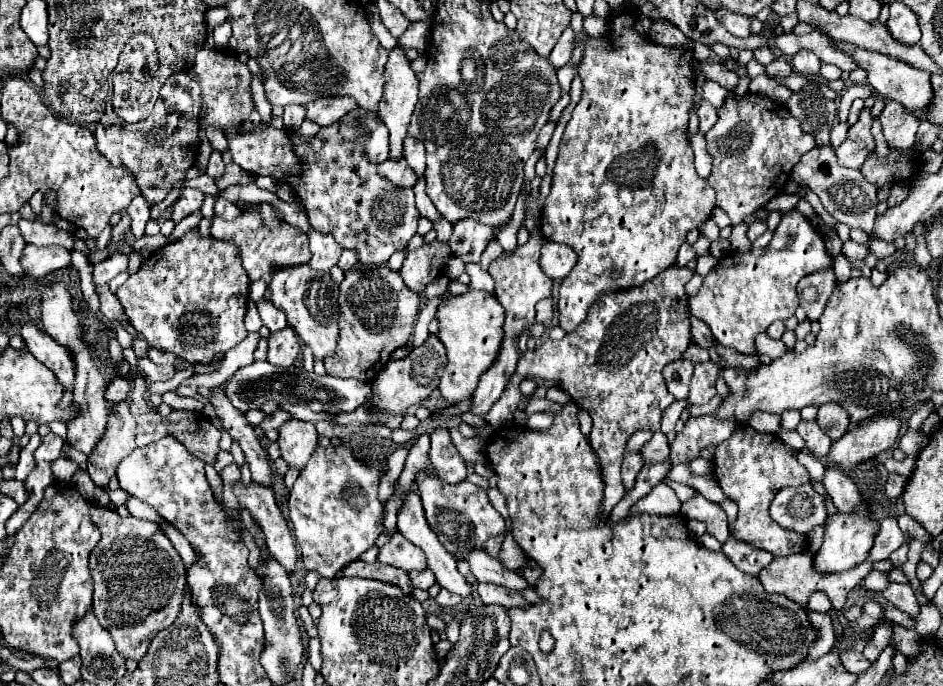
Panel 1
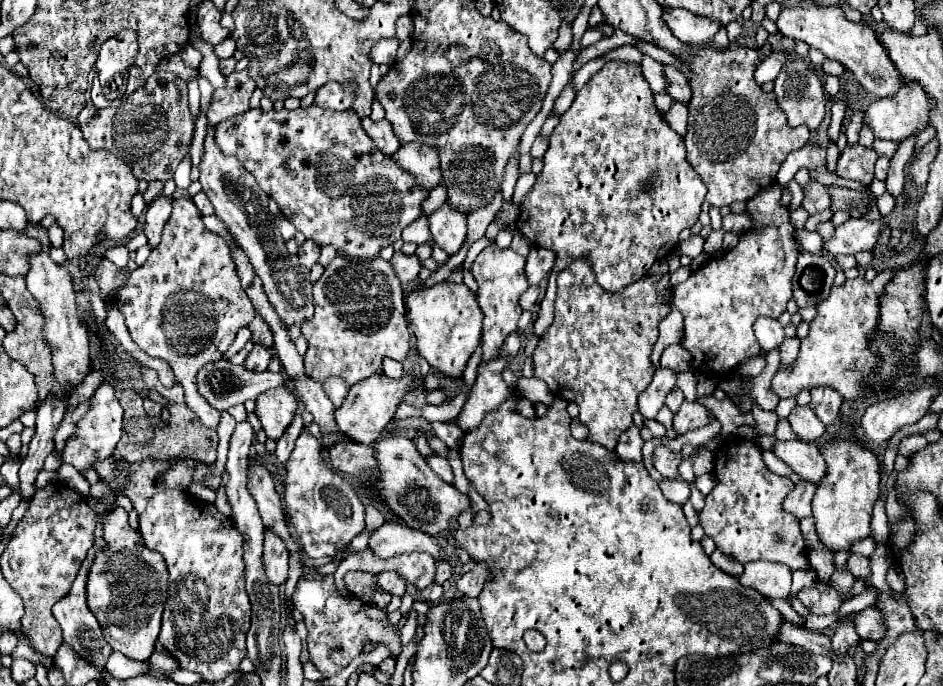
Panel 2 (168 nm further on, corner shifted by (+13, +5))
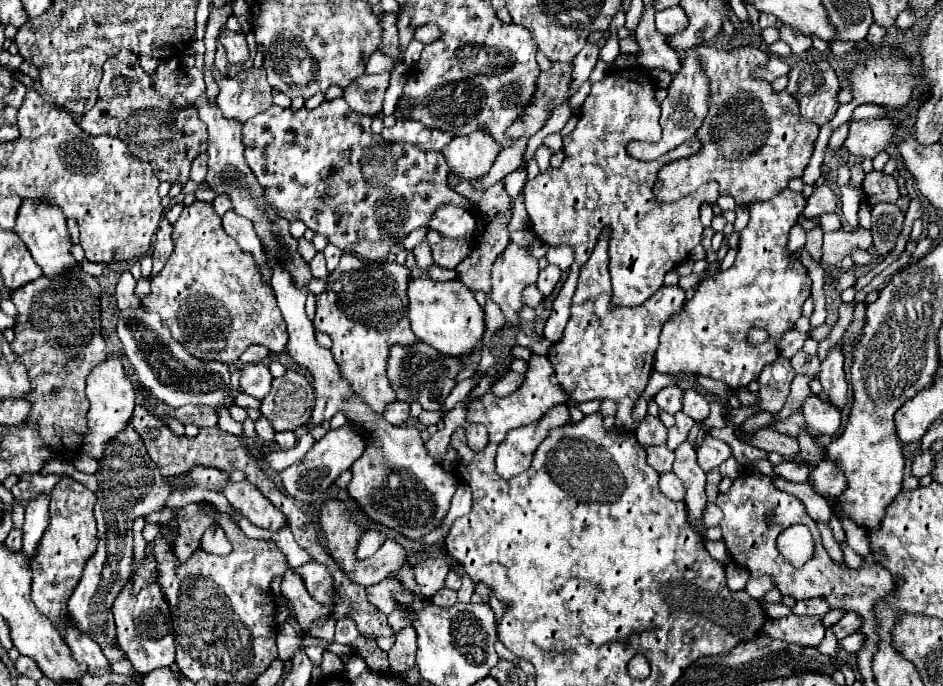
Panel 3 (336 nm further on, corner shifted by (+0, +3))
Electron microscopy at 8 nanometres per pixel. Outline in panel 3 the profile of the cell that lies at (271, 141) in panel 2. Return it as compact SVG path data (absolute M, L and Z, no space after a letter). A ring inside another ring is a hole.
M340 98L322 102L314 110L270 106L268 112L250 118L242 128L246 164L262 186L268 206L290 222L302 220L306 228L324 234L328 242L338 246L342 252L354 254L362 260L386 258L390 248L408 232L428 226L440 204L450 202L466 210L472 208L470 200L458 198L458 194L448 186L448 166L442 152L424 152L410 144L386 142L380 134L372 132L370 124L370 116L354 114L354 110L350 110L350 106Z

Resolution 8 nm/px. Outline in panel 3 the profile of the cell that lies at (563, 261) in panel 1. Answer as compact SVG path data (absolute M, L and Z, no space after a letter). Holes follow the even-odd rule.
M548 266L548 268L540 270L540 276L538 276L538 280L536 280L536 286L538 286L538 290L540 290L544 296L550 296L552 290L554 290L554 286L558 284L558 280L560 280L560 270L558 270L558 266Z

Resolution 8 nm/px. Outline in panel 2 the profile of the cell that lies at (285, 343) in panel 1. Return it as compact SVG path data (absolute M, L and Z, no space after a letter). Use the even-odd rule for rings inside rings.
M261 344L259 346L253 346L253 350L249 352L249 356L245 358L245 366L249 370L267 370L269 362L271 362L271 348L263 348Z

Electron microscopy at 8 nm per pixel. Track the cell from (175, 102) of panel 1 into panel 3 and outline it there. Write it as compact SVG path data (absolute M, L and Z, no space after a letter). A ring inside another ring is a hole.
M122 50L118 56L110 58L104 64L104 76L100 80L98 102L96 102L94 110L90 110L90 114L84 114L80 118L78 124L90 136L108 134L108 136L124 140L132 154L136 154L138 158L144 158L152 164L154 174L158 176L160 182L166 180L172 184L174 182L186 184L186 180L190 176L192 160L200 152L207 150L208 133L194 106L188 110L174 110L170 106L170 100L178 94L182 94L188 100L196 100L205 90L203 71L196 67L182 66L178 58L160 62L160 66L156 68L156 74L146 74L140 68L138 58L132 52ZM118 76L128 86L126 96L120 96L114 90L112 82Z

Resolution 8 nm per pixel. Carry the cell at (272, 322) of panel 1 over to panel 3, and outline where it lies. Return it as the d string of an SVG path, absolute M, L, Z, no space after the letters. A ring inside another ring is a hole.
M250 346L246 348L246 352L240 356L240 362L242 364L256 364L260 360L264 360L270 352L264 348L264 346Z

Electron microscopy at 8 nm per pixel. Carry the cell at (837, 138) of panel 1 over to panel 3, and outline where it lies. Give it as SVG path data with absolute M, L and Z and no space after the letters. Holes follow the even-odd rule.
M849 183L840 188L841 211L850 224L851 228L857 229L858 210L863 196L863 191L860 188L852 187Z

